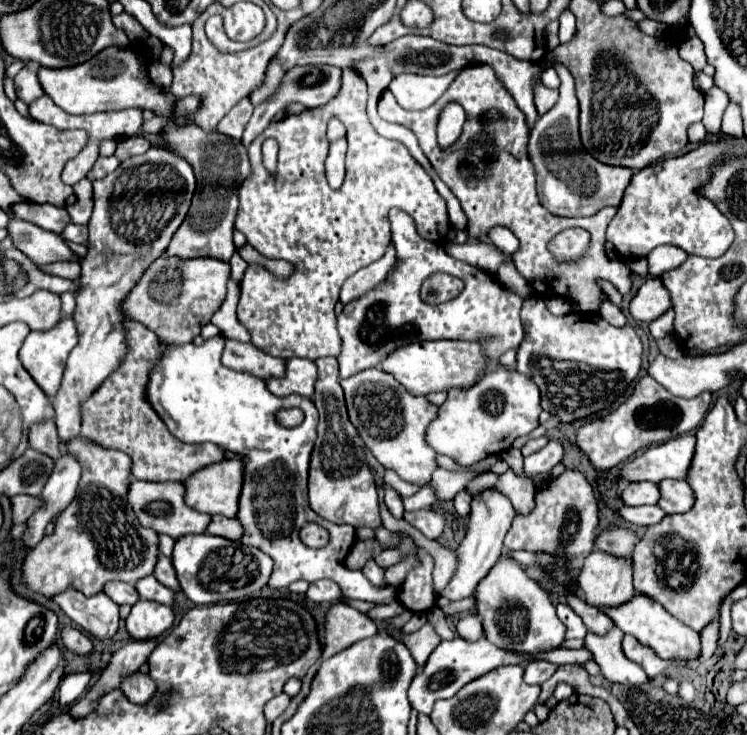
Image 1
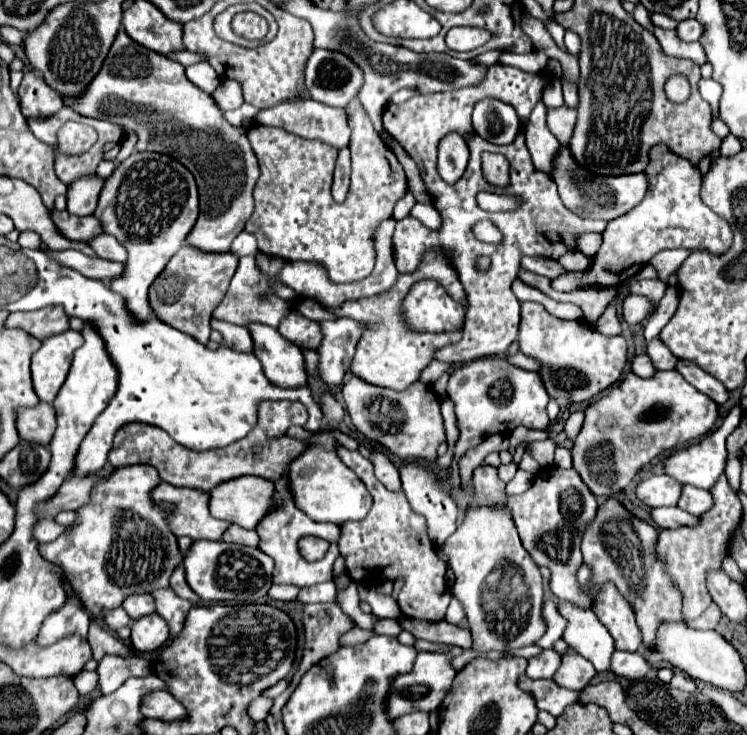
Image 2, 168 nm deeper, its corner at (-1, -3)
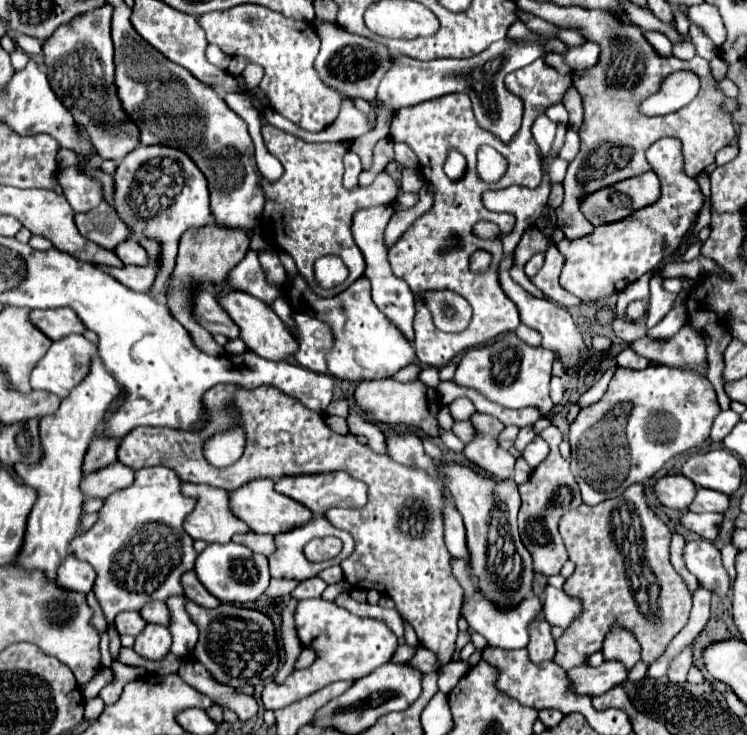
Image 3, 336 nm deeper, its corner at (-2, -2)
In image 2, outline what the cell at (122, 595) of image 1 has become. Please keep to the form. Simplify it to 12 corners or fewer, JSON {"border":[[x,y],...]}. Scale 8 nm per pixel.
{"border":[[129,595],[123,609],[131,619],[155,613],[151,595]]}

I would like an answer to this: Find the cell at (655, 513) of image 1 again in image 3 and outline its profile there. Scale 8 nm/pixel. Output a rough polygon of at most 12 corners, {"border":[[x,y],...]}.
{"border":[[684,512],[678,522],[706,540],[718,536],[724,514]]}

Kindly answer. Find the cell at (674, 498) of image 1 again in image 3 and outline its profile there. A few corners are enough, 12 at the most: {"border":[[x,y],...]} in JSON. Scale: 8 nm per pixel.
{"border":[[698,488],[690,512],[726,512],[730,496]]}

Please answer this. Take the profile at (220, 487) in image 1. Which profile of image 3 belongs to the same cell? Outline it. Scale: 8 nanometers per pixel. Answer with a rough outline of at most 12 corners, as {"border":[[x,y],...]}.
{"border":[[270,478],[230,492],[230,510],[258,534],[288,532],[312,512]]}

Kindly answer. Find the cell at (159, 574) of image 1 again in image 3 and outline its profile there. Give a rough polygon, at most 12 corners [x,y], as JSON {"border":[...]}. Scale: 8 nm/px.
{"border":[[182,574],[184,596],[204,608],[216,608],[216,600],[202,588],[196,574]]}

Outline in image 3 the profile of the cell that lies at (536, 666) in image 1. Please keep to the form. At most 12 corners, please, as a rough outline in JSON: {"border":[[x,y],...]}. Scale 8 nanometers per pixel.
{"border":[[536,622],[526,646],[534,664],[554,658],[550,624]]}

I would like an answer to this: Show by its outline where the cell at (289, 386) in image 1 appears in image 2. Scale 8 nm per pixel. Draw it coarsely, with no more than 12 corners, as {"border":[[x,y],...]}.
{"border":[[249,323],[253,353],[279,387],[307,383],[305,359],[277,327]]}

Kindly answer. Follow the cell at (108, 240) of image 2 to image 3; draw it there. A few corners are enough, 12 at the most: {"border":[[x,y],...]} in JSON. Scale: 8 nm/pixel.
{"border":[[126,238],[114,254],[124,264],[146,266],[148,254],[134,240]]}

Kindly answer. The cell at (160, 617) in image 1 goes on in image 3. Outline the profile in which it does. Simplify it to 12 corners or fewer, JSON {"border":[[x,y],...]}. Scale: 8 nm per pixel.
{"border":[[148,624],[136,636],[134,650],[148,660],[162,660],[170,650],[166,626]]}

